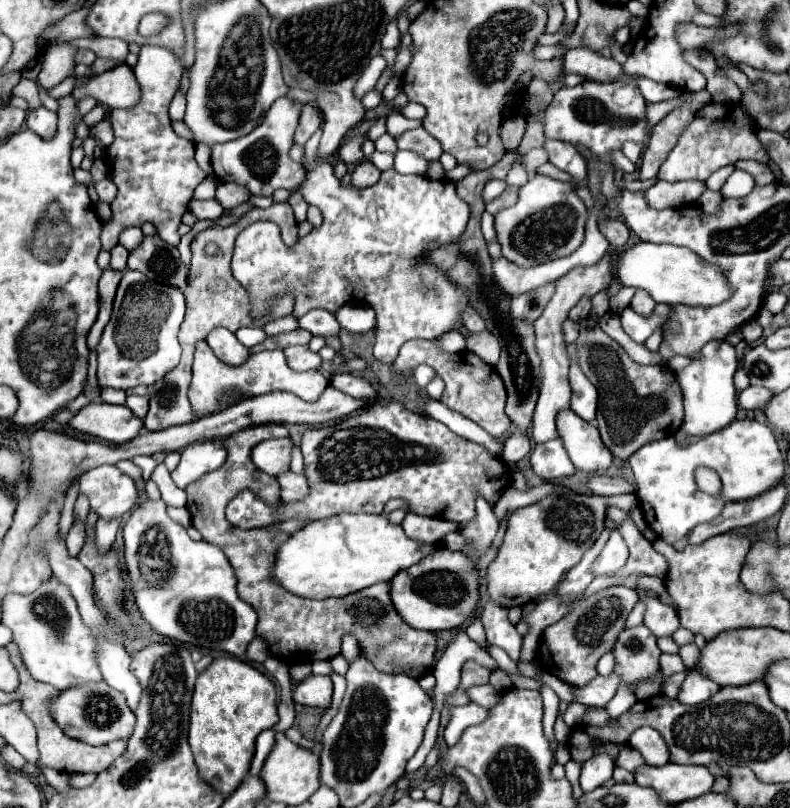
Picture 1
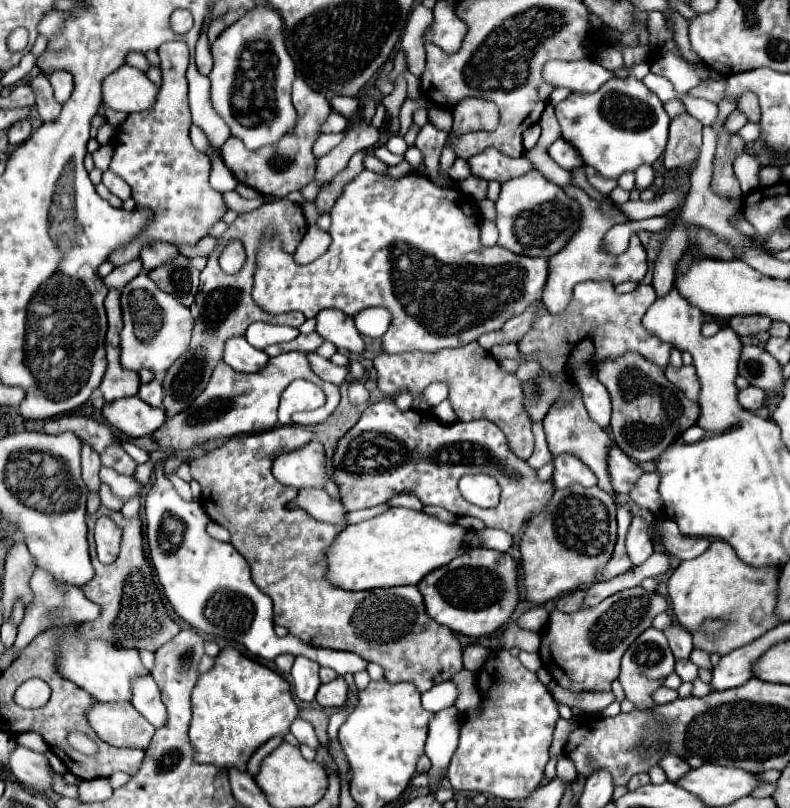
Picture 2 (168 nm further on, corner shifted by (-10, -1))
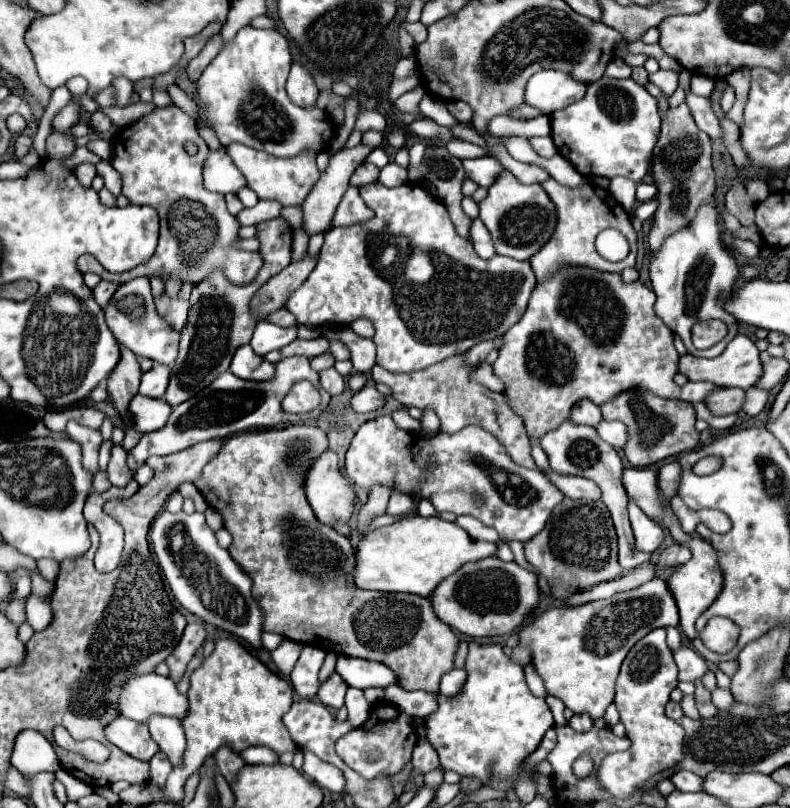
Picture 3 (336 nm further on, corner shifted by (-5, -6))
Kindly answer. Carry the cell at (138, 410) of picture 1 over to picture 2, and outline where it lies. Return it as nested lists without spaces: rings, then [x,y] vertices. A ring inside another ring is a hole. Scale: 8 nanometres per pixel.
[[[158,375],[154,381],[150,383],[144,383],[138,391],[138,397],[144,399],[146,403],[150,405],[162,405],[162,399],[164,399],[164,389],[162,389],[162,377]]]

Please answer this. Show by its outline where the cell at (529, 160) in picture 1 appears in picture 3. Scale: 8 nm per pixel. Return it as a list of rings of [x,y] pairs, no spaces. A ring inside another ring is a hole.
[[[493,156],[463,160],[463,166],[467,172],[467,178],[471,178],[473,182],[477,182],[483,188],[489,188],[499,178],[499,174],[503,172],[503,166]]]

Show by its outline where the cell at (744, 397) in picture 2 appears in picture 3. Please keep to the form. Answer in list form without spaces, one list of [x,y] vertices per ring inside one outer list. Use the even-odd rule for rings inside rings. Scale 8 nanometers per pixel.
[[[723,388],[705,400],[705,404],[715,414],[737,414],[741,412],[743,402],[745,402],[745,390],[741,388]]]

